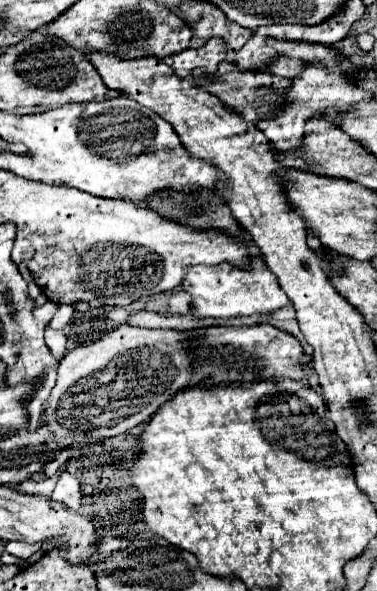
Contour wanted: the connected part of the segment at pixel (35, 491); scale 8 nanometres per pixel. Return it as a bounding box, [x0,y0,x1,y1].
[16,472,59,496]

